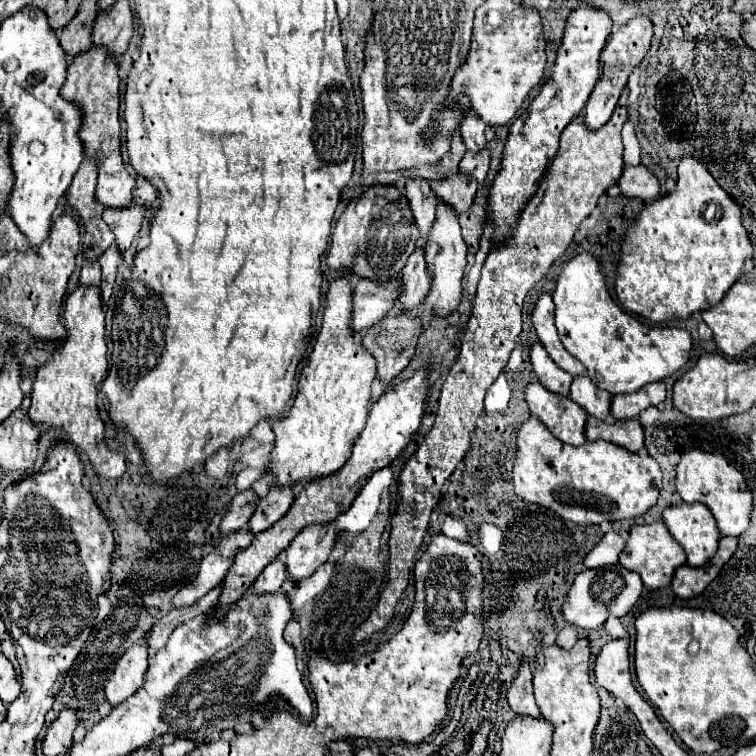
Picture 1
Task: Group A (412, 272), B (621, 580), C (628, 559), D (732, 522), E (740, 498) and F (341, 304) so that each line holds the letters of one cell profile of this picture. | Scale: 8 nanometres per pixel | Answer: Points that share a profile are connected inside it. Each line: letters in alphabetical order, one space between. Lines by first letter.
A
B
C
D E
F

